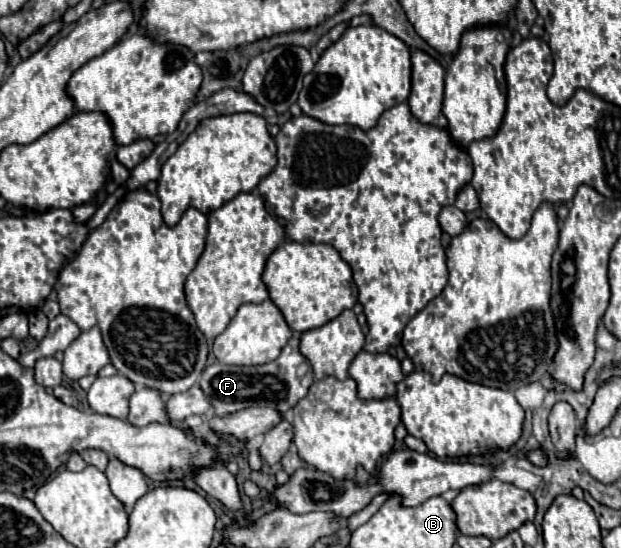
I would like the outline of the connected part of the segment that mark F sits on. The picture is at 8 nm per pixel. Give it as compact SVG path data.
M291 338L287 346L283 348L281 356L269 364L261 366L227 366L221 362L215 362L207 366L201 374L199 386L205 392L207 400L213 404L215 414L223 416L229 412L237 412L249 406L267 406L275 408L279 412L289 412L295 408L295 404L307 396L309 386L313 384L313 370L309 360L299 352L299 338Z

